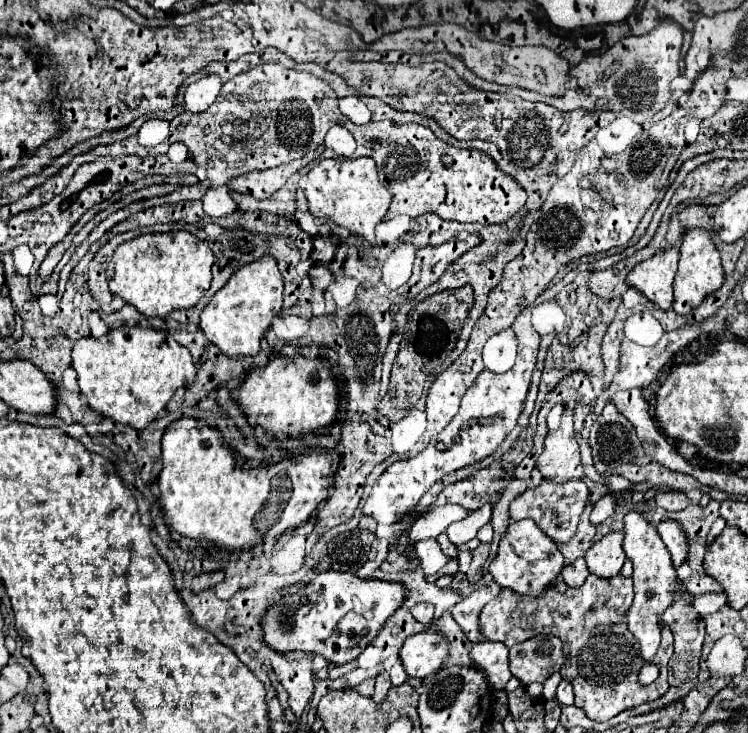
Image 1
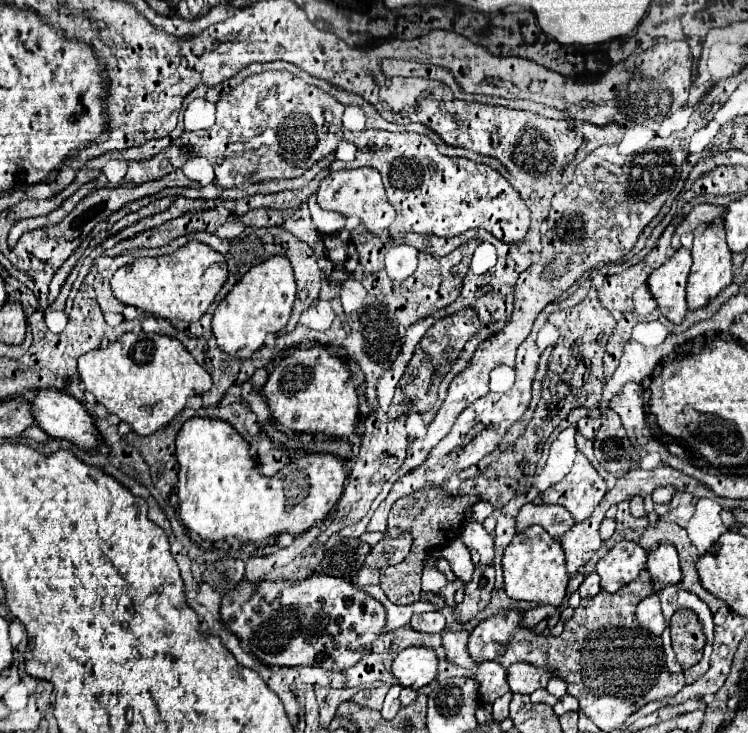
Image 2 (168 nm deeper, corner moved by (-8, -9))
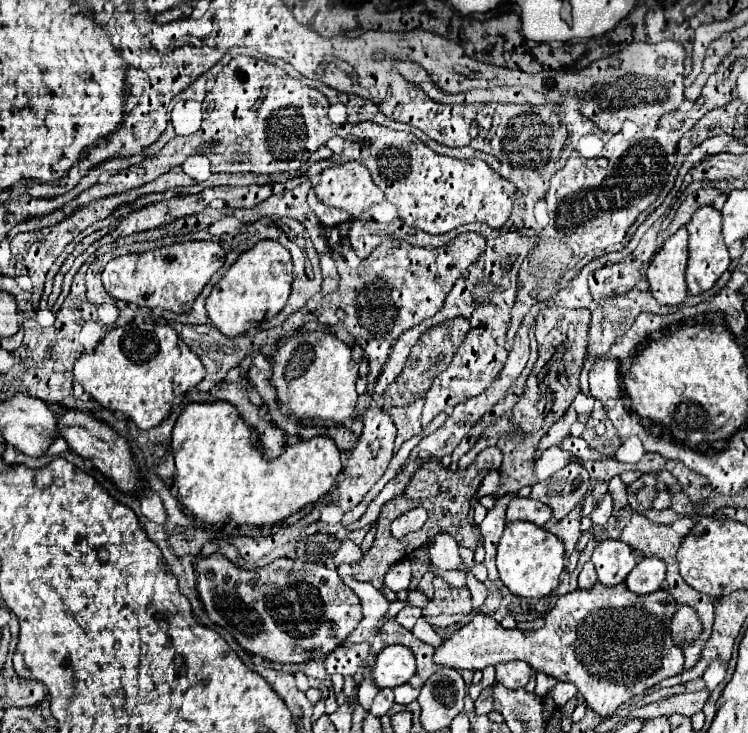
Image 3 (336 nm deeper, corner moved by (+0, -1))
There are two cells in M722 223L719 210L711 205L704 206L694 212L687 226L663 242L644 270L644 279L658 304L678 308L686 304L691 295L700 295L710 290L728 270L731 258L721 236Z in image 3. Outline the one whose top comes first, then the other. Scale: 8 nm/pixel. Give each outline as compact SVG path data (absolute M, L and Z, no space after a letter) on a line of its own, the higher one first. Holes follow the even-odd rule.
M711 205L698 208L688 225L685 226L689 234L688 241L688 261L685 270L685 281L689 295L700 295L707 292L714 286L716 280L728 270L731 258L729 249L721 236L722 213L715 210Z
M685 227L667 238L644 270L644 279L658 304L678 308L690 295L685 281L689 234Z

